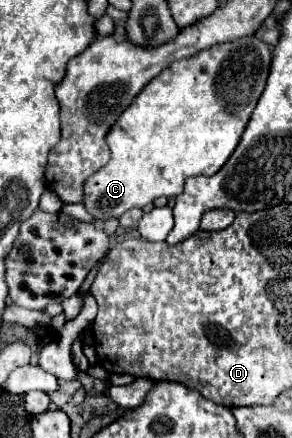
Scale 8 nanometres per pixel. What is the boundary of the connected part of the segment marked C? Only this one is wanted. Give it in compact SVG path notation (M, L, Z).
M248 35L226 45L214 45L202 49L200 53L174 61L158 77L154 77L142 93L136 95L136 101L118 117L112 125L106 143L112 151L110 161L84 183L84 207L100 223L110 217L120 217L132 207L144 207L156 197L178 197L184 189L184 181L192 175L214 175L228 161L240 137L246 129L246 123L266 87L270 73L272 47Z

